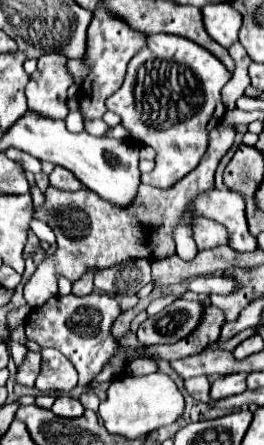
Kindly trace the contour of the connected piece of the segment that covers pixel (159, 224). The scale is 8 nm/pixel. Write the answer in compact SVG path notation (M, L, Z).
M219 123L209 133L209 147L201 163L189 175L185 175L185 179L177 181L175 187L169 191L157 191L141 183L135 195L137 199L127 209L107 203L95 191L89 191L85 187L75 193L47 187L45 203L41 207L35 207L33 217L45 221L55 231L57 251L37 267L37 271L25 284L23 296L26 303L32 308L40 307L57 295L57 279L60 275L65 275L71 281L79 281L83 273L91 269L107 269L123 263L125 259L163 259L175 255L173 227L177 225L177 219L181 219L181 215L185 213L189 201L193 201L201 191L213 187L213 173L221 157L229 151L229 145L233 145L233 139L233 125Z

